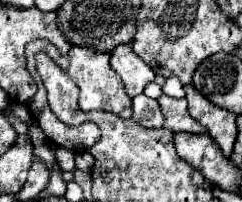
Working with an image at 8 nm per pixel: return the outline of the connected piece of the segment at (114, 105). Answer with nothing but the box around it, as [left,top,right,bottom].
[55,45,131,119]

